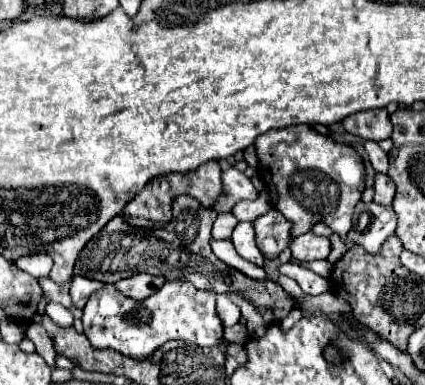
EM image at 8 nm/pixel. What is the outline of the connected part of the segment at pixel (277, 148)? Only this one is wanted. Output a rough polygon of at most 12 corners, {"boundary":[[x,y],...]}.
{"boundary":[[311,126],[261,134],[259,174],[295,236],[341,238],[365,188],[353,148]]}

